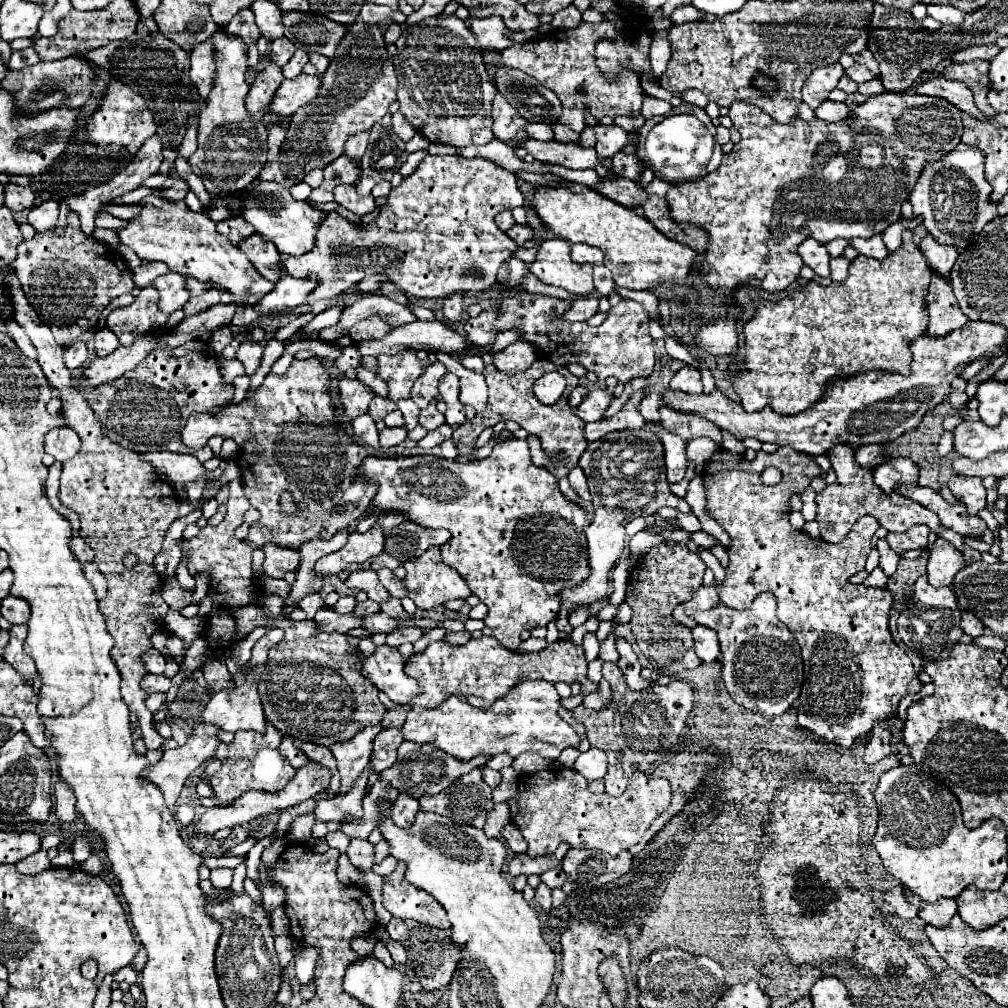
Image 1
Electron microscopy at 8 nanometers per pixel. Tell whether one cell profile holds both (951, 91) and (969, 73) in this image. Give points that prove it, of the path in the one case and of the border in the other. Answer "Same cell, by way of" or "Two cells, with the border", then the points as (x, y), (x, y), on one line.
Two cells, with the border (941, 76), (947, 80), (956, 80), (967, 84), (969, 90), (973, 93), (975, 106), (982, 113), (985, 113), (987, 118)

